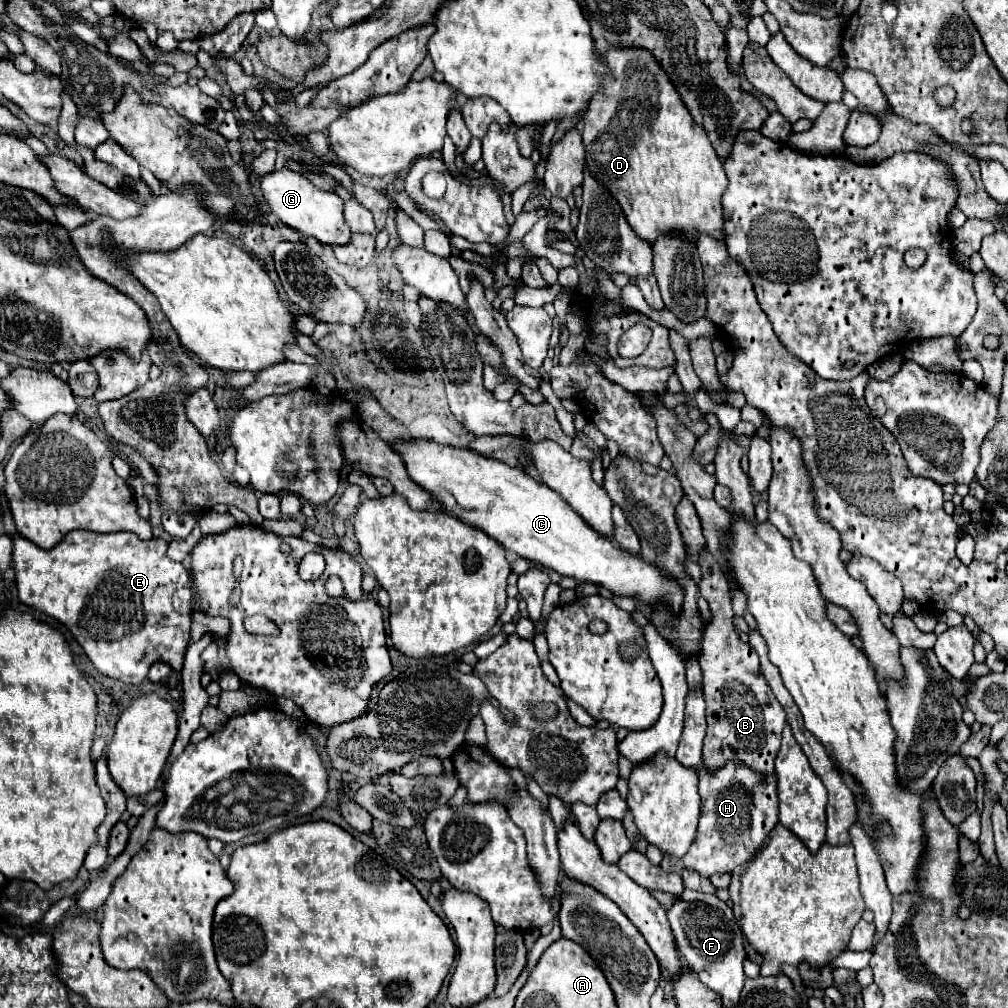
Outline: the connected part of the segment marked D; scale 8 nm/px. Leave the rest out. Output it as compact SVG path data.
M611 46L601 56L601 62L611 70L613 80L603 84L603 90L589 100L583 116L581 136L587 150L587 168L617 198L617 202L621 202L629 224L637 230L637 236L645 238L649 244L653 244L661 232L687 234L693 240L697 240L699 234L713 234L713 238L723 240L725 220L721 194L727 186L723 164L715 154L705 128L695 124L663 66L649 50L635 46Z

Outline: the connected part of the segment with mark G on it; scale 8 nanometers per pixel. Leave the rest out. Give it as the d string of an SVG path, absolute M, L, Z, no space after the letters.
M287 168L273 170L261 178L261 192L271 212L289 228L327 244L345 244L351 238L349 226L343 218L343 200L335 192L315 188L305 176Z

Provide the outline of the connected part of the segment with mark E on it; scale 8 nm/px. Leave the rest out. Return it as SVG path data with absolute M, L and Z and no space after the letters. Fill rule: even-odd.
M74 530L69 532L53 550L41 550L39 546L35 546L33 542L21 538L21 536L13 536L13 564L15 564L15 582L17 582L17 590L19 590L19 600L47 616L57 618L61 624L65 624L71 634L75 636L75 640L83 646L85 654L89 656L89 660L93 662L93 666L115 680L121 680L125 684L131 686L139 686L149 672L149 666L153 662L167 662L177 674L183 668L183 656L185 650L191 642L191 634L189 634L189 626L191 626L191 616L193 616L193 590L191 590L191 578L187 568L181 562L175 562L167 556L167 548L169 542L163 538L151 538L151 540L141 540L135 532L111 532L111 534L97 534L97 532L90 532L87 530Z

